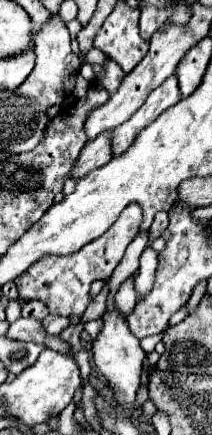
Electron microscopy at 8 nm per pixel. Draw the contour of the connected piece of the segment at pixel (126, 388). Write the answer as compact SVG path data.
M116 304L110 310L106 310L102 320L104 320L104 328L92 340L94 366L106 378L108 386L116 392L116 400L120 400L120 404L132 404L132 400L136 398L136 392L140 388L142 360L146 358L146 354L140 348L140 340L130 332L130 328L126 324L126 316L116 308Z

